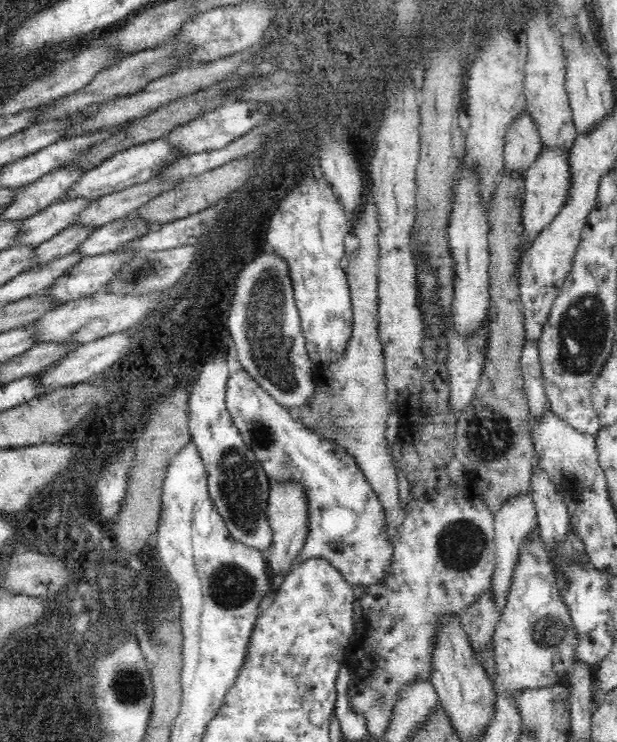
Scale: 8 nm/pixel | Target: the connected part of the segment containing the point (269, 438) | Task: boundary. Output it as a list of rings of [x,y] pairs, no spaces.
[[[242,367],[238,372],[230,373],[227,380],[225,392],[225,403],[228,412],[231,414],[234,426],[240,431],[241,438],[246,446],[254,452],[255,458],[262,464],[270,484],[277,482],[298,482],[304,486],[306,497],[308,498],[308,511],[310,528],[308,538],[298,555],[297,560],[291,566],[298,566],[304,560],[310,558],[324,558],[340,571],[340,575],[352,585],[370,587],[381,584],[392,564],[392,540],[386,533],[386,516],[380,500],[372,489],[370,483],[366,481],[364,473],[356,460],[346,453],[346,450],[338,447],[336,442],[318,435],[302,423],[298,422],[294,413],[283,407],[278,401],[270,396],[248,371]]]

